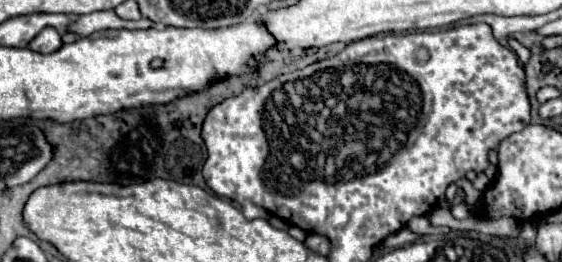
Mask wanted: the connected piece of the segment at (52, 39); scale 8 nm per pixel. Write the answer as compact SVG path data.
M45 27L45 29L29 43L29 49L37 51L37 53L53 53L53 51L57 51L61 45L63 45L63 41L61 41L57 29Z

